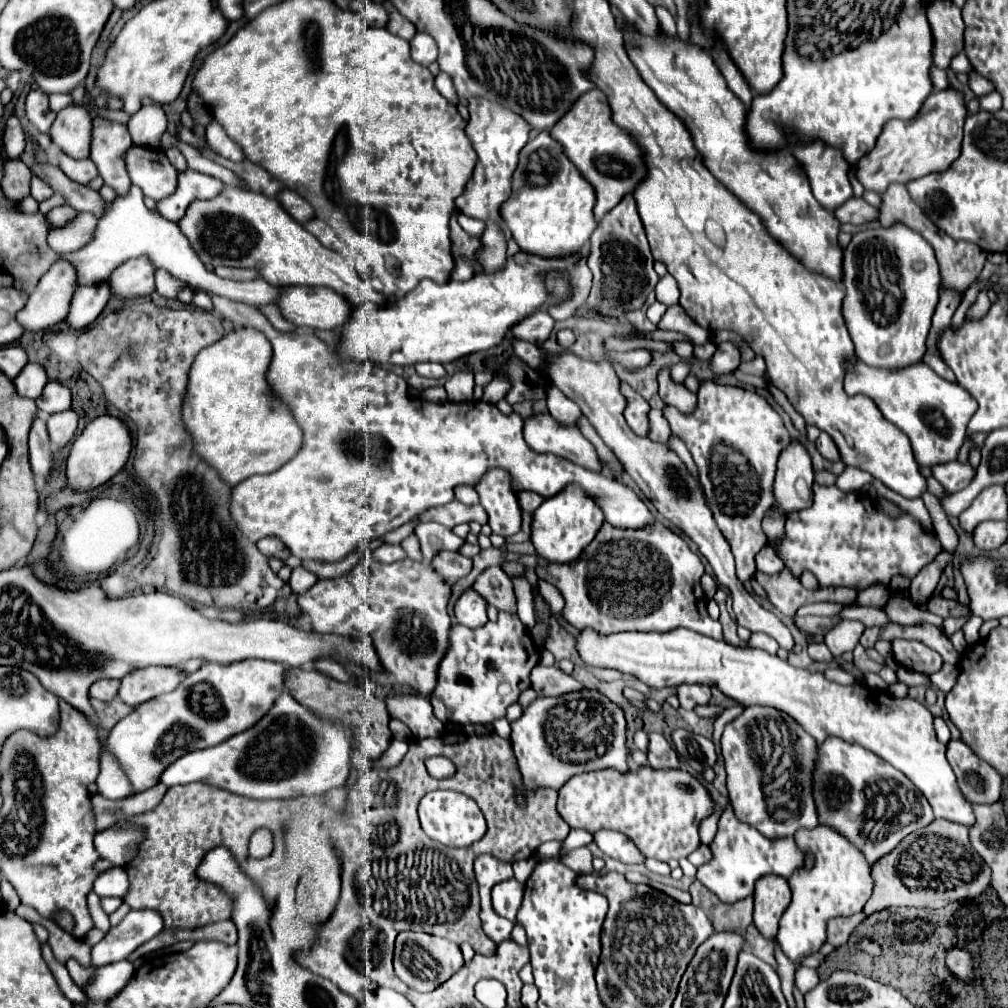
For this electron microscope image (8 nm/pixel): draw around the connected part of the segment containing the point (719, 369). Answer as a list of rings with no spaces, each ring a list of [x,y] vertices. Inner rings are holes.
[[[720,343],[710,367],[714,371],[714,375],[724,375],[724,373],[732,373],[736,367],[740,365],[740,353],[732,343]]]

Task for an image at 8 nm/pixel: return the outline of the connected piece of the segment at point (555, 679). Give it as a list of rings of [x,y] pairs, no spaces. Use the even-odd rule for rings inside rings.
[[[538,663],[536,669],[530,675],[530,681],[532,681],[532,689],[540,697],[560,697],[560,695],[572,693],[576,689],[584,689],[584,685],[578,679],[564,673],[556,665],[544,667],[544,665]]]

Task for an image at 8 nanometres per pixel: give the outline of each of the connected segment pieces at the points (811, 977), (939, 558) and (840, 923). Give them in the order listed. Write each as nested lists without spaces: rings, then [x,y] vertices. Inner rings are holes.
[[[798,967],[796,969],[796,987],[802,993],[808,993],[810,989],[814,989],[818,985],[818,973],[816,969],[808,969],[808,967]]]
[[[942,551],[924,569],[920,569],[920,573],[912,579],[912,585],[910,585],[910,595],[916,601],[924,601],[936,589],[942,569],[950,563],[950,559],[952,559],[952,553]]]
[[[856,913],[856,915],[850,915],[850,917],[836,917],[836,919],[830,919],[830,921],[828,921],[828,927],[834,925],[834,943],[836,943],[834,947],[846,945],[850,933],[856,929],[856,925],[858,925],[864,917],[866,917],[864,913]]]

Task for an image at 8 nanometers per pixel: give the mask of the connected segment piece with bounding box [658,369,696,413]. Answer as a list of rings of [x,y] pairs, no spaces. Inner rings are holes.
[[[668,369],[660,371],[658,383],[660,383],[660,397],[664,405],[672,405],[682,413],[692,413],[696,409],[696,395],[690,393],[684,385],[672,383]]]

